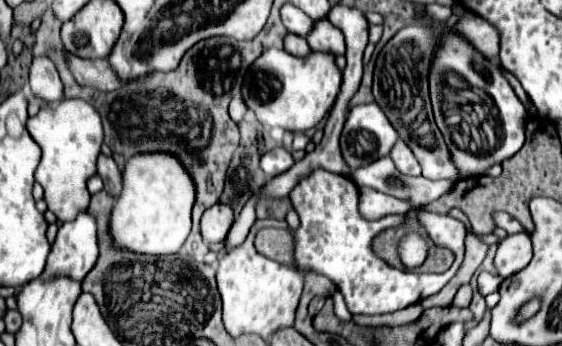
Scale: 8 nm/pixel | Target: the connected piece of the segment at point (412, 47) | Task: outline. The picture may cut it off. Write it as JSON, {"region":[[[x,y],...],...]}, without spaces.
{"region":[[[409,25],[403,27],[387,45],[381,49],[375,75],[373,75],[373,97],[375,103],[385,111],[391,125],[397,129],[399,137],[411,147],[415,153],[423,177],[427,179],[451,179],[453,183],[461,179],[459,169],[451,161],[451,153],[443,141],[441,131],[435,125],[431,103],[429,103],[429,87],[427,87],[427,73],[431,63],[431,51],[435,45],[435,33],[423,25]]]}

